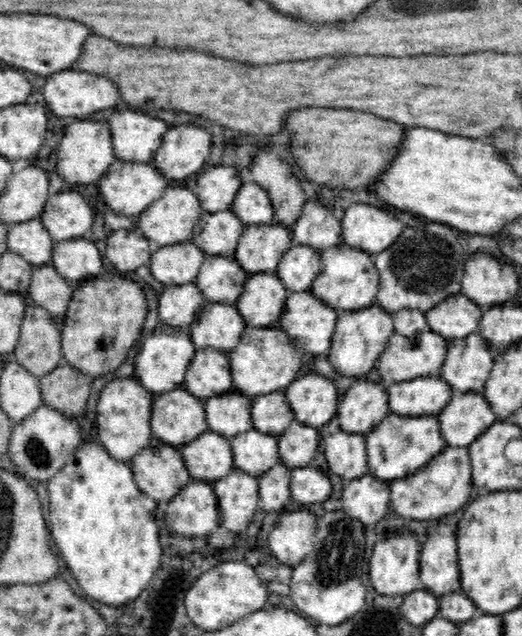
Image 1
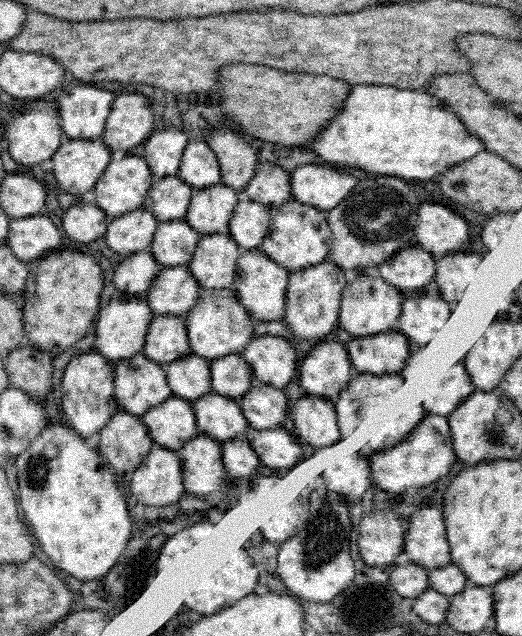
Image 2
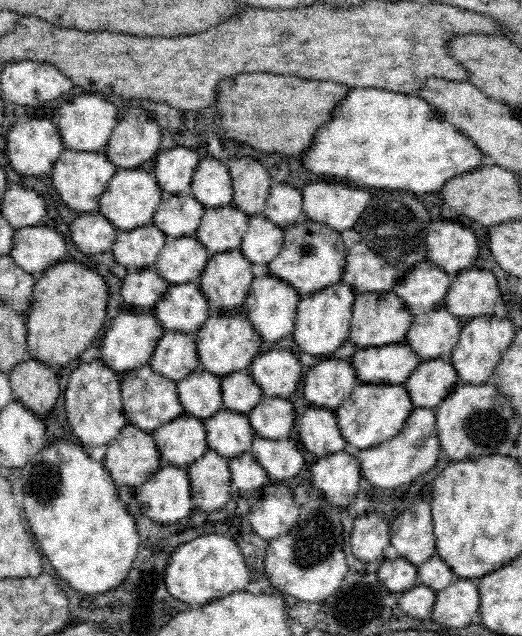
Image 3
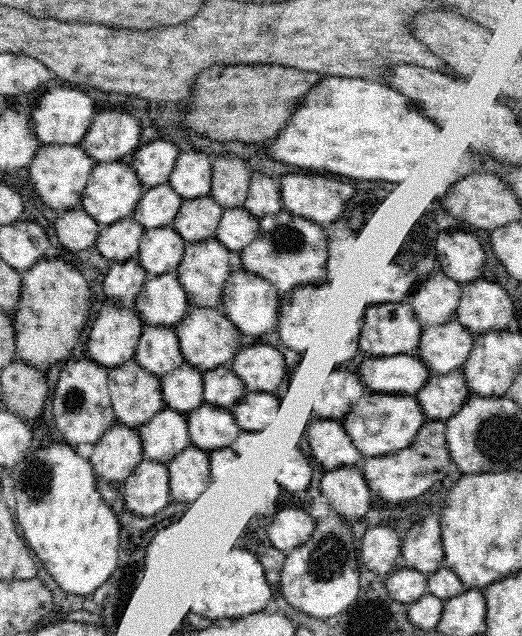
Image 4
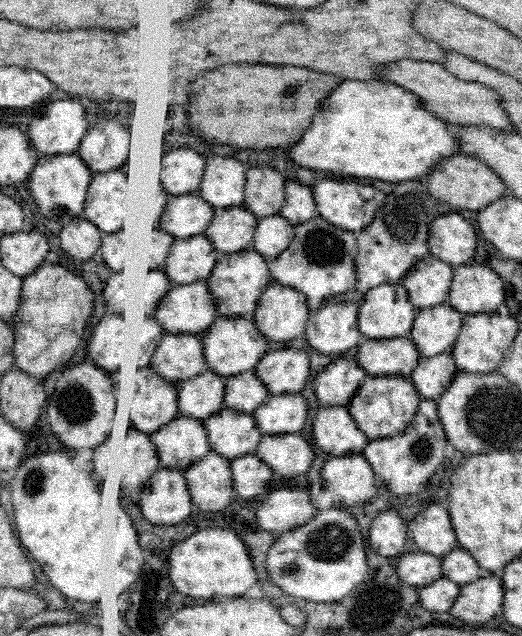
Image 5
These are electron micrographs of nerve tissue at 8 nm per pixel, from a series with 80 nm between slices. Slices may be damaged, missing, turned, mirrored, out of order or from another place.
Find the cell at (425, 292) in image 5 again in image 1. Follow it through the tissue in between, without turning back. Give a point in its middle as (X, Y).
(460, 315)

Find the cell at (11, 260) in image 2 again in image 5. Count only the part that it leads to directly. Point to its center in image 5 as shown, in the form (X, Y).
(1, 291)

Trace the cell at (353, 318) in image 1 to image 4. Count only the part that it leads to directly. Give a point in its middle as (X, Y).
(308, 315)

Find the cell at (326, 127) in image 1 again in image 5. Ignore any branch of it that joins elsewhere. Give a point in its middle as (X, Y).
(238, 106)

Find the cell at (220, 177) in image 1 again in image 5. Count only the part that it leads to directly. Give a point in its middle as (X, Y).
(181, 172)

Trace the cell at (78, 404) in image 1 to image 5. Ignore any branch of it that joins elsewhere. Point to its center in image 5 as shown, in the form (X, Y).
(22, 396)

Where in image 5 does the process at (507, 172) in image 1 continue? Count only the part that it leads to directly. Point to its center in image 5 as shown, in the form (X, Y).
(370, 129)

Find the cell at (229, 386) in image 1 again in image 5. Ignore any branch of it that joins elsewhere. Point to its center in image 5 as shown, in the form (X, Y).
(179, 358)

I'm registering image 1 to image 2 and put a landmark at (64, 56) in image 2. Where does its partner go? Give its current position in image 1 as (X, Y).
(111, 82)

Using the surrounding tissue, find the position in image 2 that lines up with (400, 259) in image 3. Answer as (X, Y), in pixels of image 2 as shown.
(385, 244)

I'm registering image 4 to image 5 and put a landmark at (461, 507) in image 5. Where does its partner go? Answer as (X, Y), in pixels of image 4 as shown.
(450, 527)

